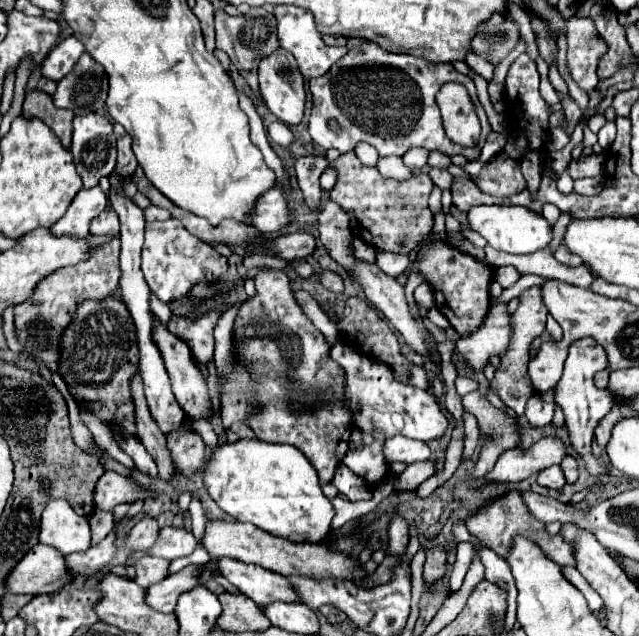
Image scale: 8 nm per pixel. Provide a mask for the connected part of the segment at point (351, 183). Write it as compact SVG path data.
M355 152L341 154L341 158L333 166L337 168L339 176L330 198L351 216L353 230L355 228L367 230L367 232L353 232L357 238L365 240L377 250L399 252L399 254L409 254L427 240L433 226L433 214L427 206L433 182L427 174L413 176L411 180L405 182L385 178L379 174L377 168L361 164Z

